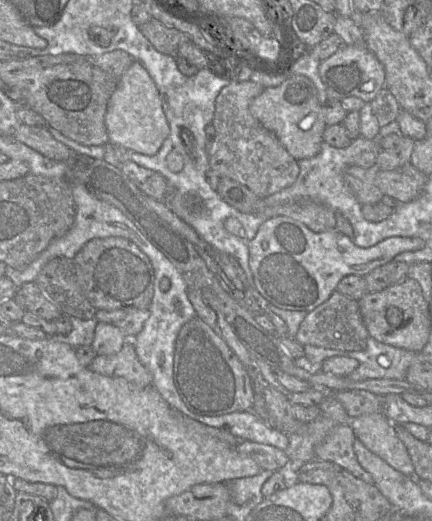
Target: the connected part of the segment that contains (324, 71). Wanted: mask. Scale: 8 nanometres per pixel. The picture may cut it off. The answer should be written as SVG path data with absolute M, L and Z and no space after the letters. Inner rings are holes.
M347 45L337 50L329 58L321 61L319 74L326 87L328 100L341 101L348 97L357 97L365 103L371 103L385 88L385 69L366 46Z

